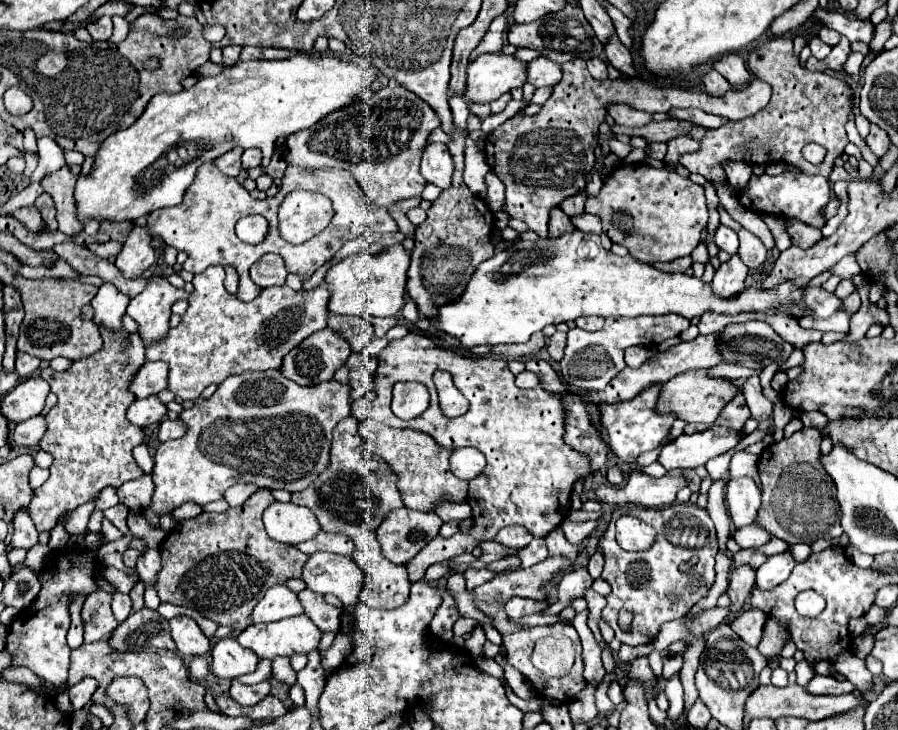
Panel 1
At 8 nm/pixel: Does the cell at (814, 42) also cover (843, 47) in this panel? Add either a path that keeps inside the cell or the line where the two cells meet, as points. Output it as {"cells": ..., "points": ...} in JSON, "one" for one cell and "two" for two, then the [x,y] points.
{"cells":"two","points":[[824,62],[825,59],[830,55],[832,47]]}

